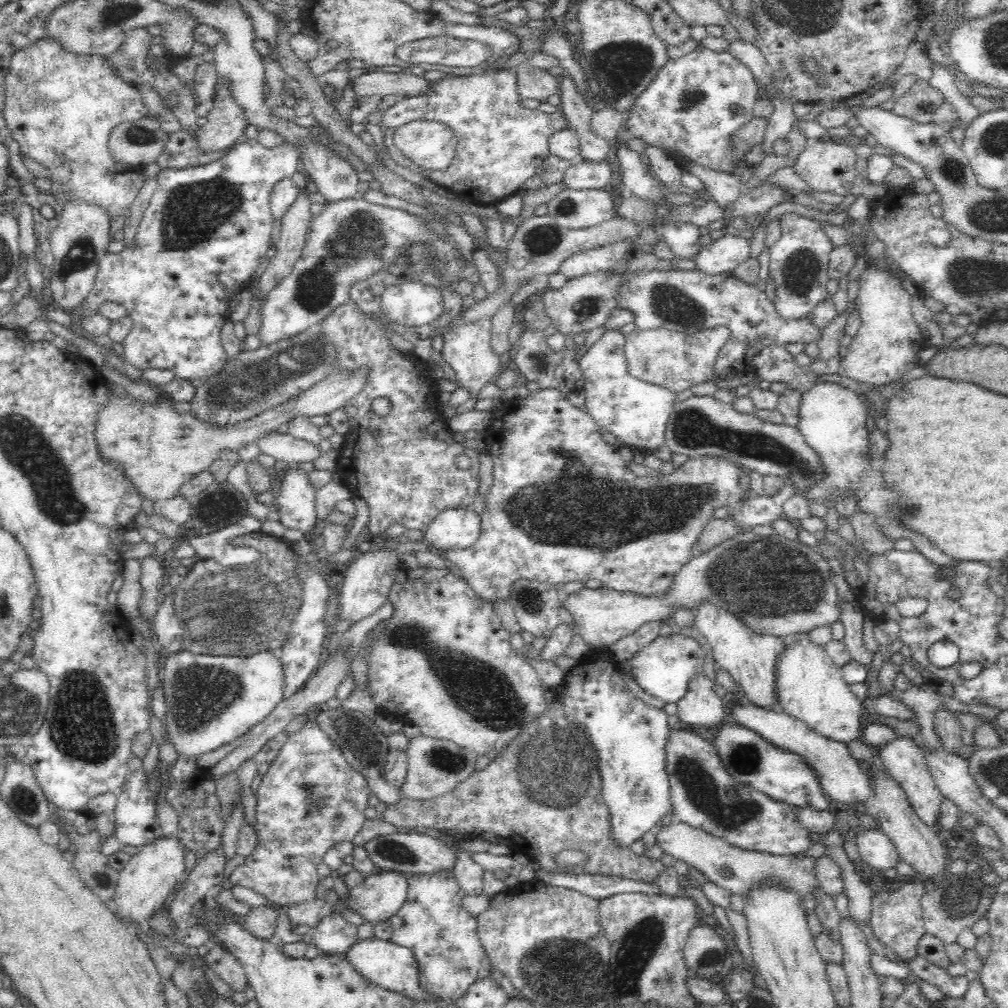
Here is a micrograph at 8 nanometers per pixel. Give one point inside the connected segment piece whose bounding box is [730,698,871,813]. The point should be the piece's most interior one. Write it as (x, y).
(840, 776)

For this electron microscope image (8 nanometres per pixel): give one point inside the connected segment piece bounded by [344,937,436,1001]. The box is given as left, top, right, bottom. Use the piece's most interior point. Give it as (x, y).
(385, 963)

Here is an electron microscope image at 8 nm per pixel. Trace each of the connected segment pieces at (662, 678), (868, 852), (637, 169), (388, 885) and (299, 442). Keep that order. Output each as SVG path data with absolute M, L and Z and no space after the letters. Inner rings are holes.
M672 633L666 637L660 636L641 648L629 662L631 678L646 694L660 698L665 704L677 703L686 692L688 679L702 671L703 651L692 637Z
M878 825L856 834L856 845L867 868L887 870L894 868L899 857L896 845L890 840Z
M624 144L618 150L618 160L622 165L622 182L627 194L637 197L657 199L663 192L658 181L646 171L646 167L640 161L640 155L628 144Z
M394 871L370 874L364 879L364 882L349 887L348 892L346 892L346 898L344 896L338 897L338 902L331 906L331 914L338 915L342 914L344 910L352 910L352 912L360 914L365 922L374 924L378 921L386 921L398 912L406 898L406 893L407 875Z
M276 430L261 434L254 443L262 454L287 462L289 466L299 462L312 462L322 453L320 448L307 440L296 438L288 432L279 434Z

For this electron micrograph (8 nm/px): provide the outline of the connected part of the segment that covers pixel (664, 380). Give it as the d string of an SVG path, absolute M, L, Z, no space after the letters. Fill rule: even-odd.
M635 327L630 334L625 334L623 342L627 373L642 382L669 390L672 394L680 394L716 378L716 360L728 338L728 327L712 327L695 333L668 327Z

